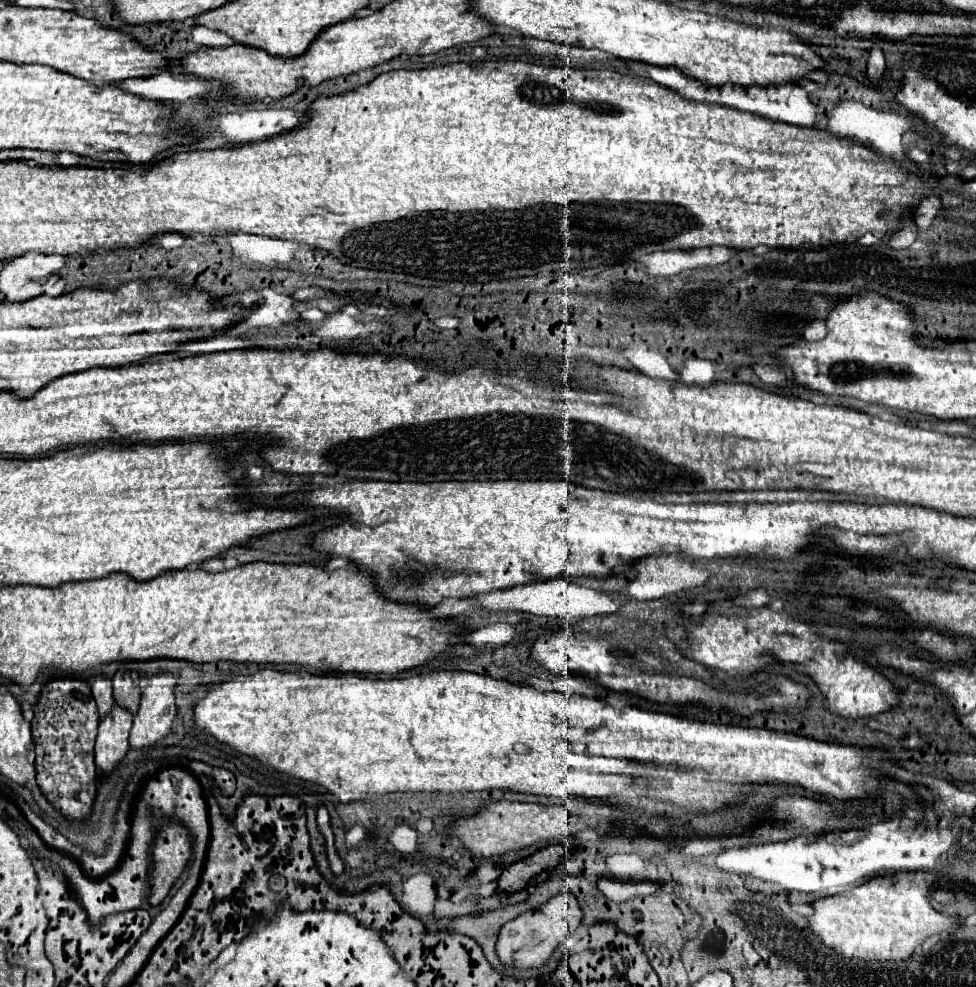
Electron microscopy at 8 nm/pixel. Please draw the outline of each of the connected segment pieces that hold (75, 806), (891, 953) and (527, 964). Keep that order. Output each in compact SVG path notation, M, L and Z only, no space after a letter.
M56 678L40 690L32 718L32 736L36 744L36 782L44 796L66 818L84 818L92 808L98 780L94 764L98 722L98 708L86 680Z
M894 872L890 876L880 876L864 882L858 888L852 888L846 894L828 896L822 900L816 900L814 916L810 918L810 928L816 936L822 938L822 942L828 948L834 948L846 958L860 958L860 960L906 960L912 956L920 944L934 934L940 934L944 930L960 926L958 918L942 916L936 912L930 904L930 892L934 884L932 872Z
M568 890L552 896L546 904L538 906L536 910L528 910L520 914L518 918L506 922L500 930L496 952L502 962L520 966L520 968L532 968L532 966L542 966L548 962L556 946L564 942L568 932L576 930L582 920L582 910L576 900L576 896Z

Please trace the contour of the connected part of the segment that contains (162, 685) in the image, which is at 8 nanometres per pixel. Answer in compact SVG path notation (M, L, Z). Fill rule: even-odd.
M162 672L144 678L140 686L140 708L134 714L130 730L130 744L136 748L154 744L170 732L172 720L176 716L174 688L178 686L178 678L168 672Z

